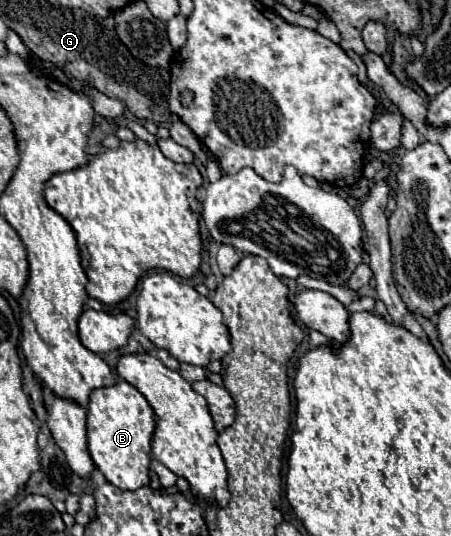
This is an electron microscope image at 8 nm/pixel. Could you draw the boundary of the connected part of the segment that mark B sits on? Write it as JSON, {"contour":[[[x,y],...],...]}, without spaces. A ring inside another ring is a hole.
{"contour":[[[126,380],[108,388],[98,388],[88,402],[88,452],[94,466],[104,478],[120,490],[136,490],[148,486],[150,470],[150,438],[154,432],[154,412],[146,398]]]}

